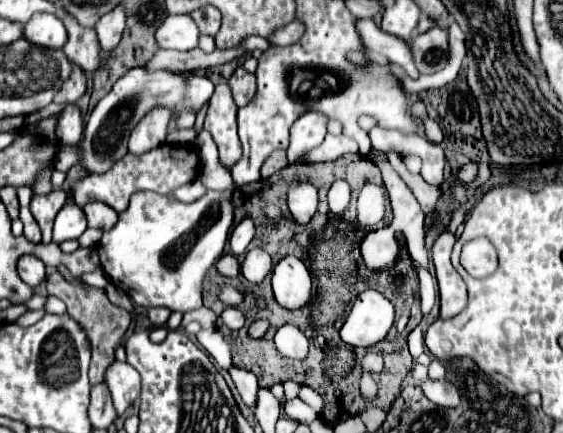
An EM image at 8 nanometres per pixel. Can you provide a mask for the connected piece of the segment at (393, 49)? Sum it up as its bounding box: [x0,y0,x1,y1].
[355,18,417,78]

